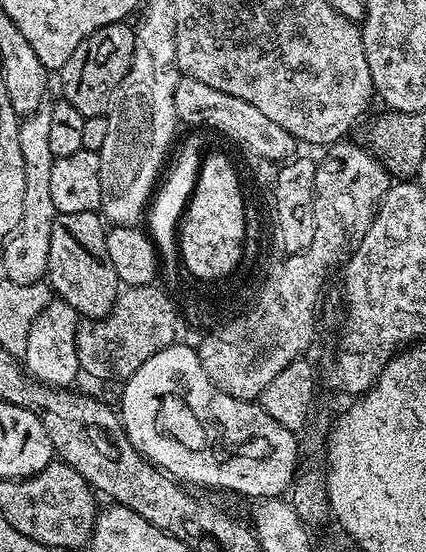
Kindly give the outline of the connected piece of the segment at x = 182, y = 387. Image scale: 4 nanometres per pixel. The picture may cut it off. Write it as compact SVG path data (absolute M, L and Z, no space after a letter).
M175 341L170 347L152 354L136 373L124 383L120 418L128 441L155 467L183 484L215 487L218 491L235 491L251 495L251 500L273 499L291 490L294 473L300 462L300 439L280 421L272 421L257 402L228 397L208 381L193 346Z

